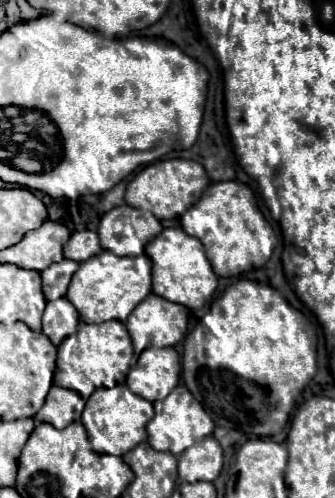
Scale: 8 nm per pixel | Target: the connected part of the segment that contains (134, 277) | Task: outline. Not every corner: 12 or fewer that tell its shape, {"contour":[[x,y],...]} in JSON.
{"contour":[[151,261],[81,263],[67,299],[85,323],[125,321],[151,293]]}

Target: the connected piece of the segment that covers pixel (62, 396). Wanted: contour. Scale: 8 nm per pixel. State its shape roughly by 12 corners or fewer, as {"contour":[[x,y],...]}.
{"contour":[[51,387],[35,419],[65,429],[79,421],[85,399]]}

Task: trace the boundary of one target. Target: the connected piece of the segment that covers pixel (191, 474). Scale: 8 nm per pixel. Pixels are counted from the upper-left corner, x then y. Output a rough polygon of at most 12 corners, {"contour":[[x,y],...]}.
{"contour":[[205,437],[179,455],[181,481],[215,481],[223,451]]}

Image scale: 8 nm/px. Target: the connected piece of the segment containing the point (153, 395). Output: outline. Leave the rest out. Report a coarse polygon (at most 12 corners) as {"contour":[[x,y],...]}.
{"contour":[[147,347],[127,387],[165,399],[181,379],[173,347]]}

